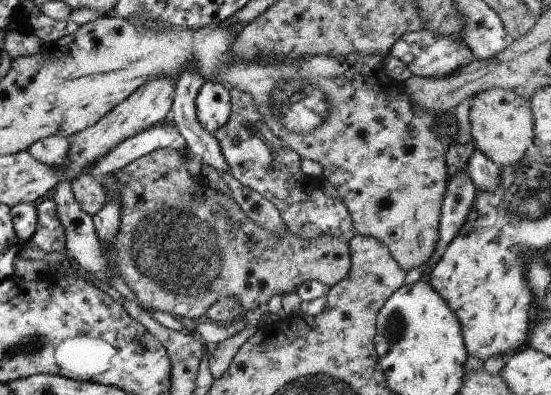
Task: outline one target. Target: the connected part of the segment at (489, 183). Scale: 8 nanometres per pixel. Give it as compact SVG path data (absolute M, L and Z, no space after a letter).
M477 148L470 155L466 171L478 191L494 191L500 180L500 168Z

